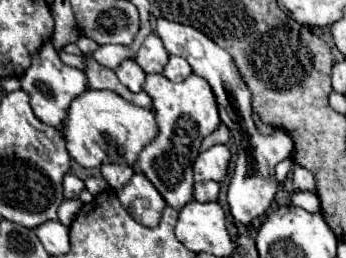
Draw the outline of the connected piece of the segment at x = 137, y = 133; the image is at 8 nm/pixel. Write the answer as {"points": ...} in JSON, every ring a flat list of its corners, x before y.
{"points":[[85,92,85,100,79,96,71,102,61,134,65,138,69,156,83,168,99,168,109,162,135,166,141,148,149,144,153,136,157,136,157,124,151,110,133,106,119,94,111,94,111,98,97,98,97,94]]}

